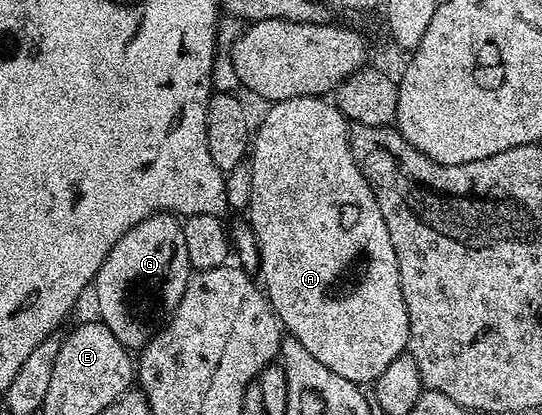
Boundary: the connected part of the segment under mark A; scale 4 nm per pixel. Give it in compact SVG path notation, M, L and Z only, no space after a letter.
M297 96L287 100L271 103L266 117L256 124L252 136L252 151L248 156L250 173L252 174L252 194L248 209L248 223L258 243L258 264L260 267L261 287L266 298L278 316L283 329L298 339L332 374L340 374L340 378L348 378L348 382L359 386L373 385L375 380L388 370L391 362L407 351L410 342L410 319L404 306L404 294L400 290L400 266L396 258L396 250L392 250L392 237L388 234L388 222L384 214L380 214L380 206L374 197L372 186L364 178L360 166L356 166L356 158L352 158L350 149L350 129L346 116L338 109L338 105L321 96Z

